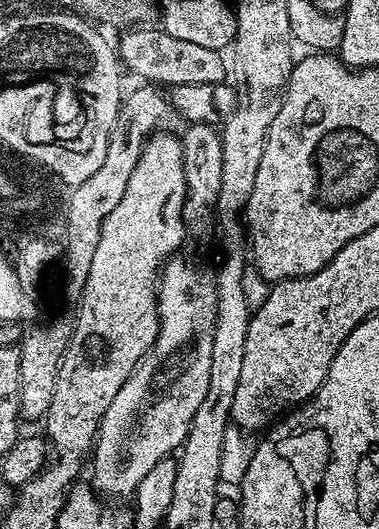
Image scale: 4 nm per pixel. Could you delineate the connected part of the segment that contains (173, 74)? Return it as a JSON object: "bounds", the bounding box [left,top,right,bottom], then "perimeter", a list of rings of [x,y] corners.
{"bounds":[116,27,223,87],"perimeter":[[[134,27],[122,37],[122,42],[117,42],[116,52],[120,58],[121,64],[127,70],[131,69],[138,77],[146,83],[153,83],[158,87],[173,87],[184,84],[208,84],[217,86],[218,80],[222,77],[222,56],[223,54],[216,49],[208,47],[199,47],[196,43],[188,43],[185,39],[172,39],[172,35],[163,33],[161,28],[142,29],[146,27]]]}

